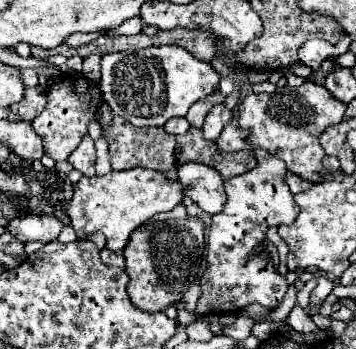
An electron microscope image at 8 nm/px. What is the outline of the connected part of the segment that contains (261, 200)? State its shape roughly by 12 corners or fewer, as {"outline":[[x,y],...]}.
{"outline":[[259,147],[257,167],[225,181],[207,267],[183,325],[273,309],[287,279],[263,247],[299,207],[285,163]]}

